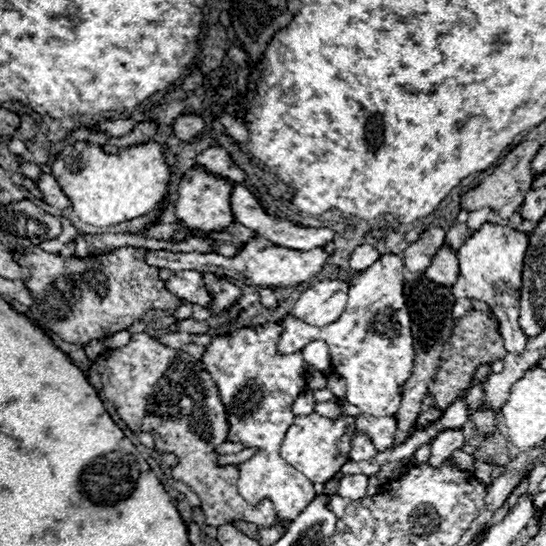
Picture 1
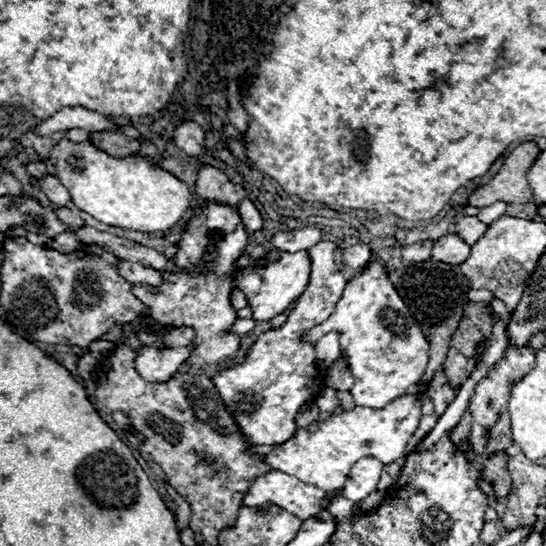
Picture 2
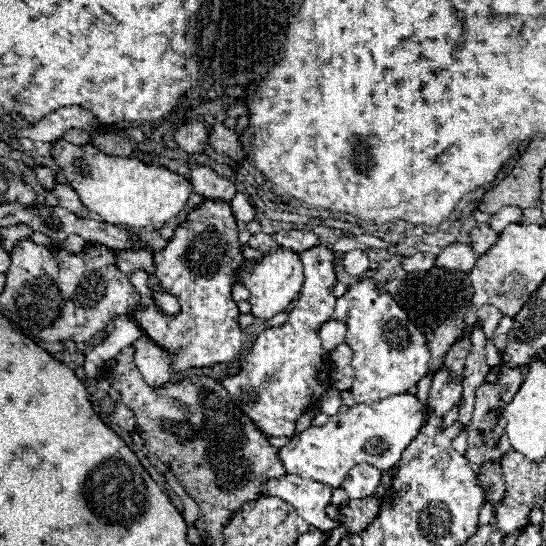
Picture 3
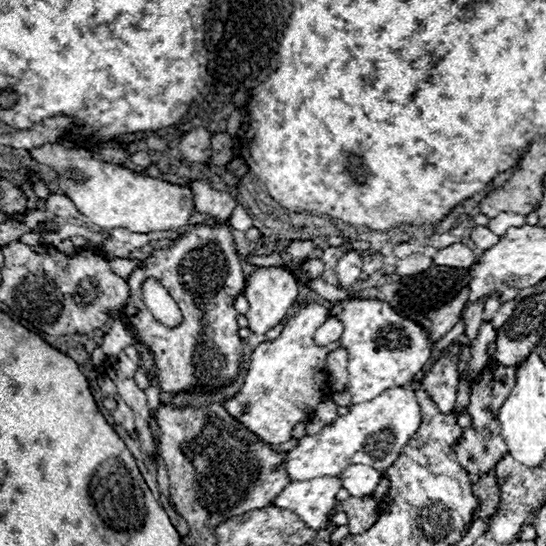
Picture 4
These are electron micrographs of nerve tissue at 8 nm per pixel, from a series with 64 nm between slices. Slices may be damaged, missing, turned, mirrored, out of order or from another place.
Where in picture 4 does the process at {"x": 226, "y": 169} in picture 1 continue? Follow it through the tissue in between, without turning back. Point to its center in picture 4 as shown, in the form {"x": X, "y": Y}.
{"x": 221, "y": 205}

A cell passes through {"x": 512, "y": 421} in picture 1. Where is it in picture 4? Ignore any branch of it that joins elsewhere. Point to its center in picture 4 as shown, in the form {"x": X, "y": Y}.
{"x": 528, "y": 422}

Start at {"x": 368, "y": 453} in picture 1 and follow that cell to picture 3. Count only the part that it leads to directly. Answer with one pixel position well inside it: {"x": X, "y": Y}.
{"x": 363, "y": 480}

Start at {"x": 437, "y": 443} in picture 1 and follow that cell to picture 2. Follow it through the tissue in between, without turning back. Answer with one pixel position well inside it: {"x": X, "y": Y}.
{"x": 459, "y": 435}

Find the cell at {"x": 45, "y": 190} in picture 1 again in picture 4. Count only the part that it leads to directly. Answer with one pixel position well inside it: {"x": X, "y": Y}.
{"x": 60, "y": 205}

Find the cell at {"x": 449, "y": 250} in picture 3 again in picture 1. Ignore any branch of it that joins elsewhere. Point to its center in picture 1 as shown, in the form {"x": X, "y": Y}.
{"x": 444, "y": 269}

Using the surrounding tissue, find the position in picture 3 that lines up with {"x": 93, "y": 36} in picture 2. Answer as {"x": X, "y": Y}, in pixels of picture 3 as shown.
{"x": 87, "y": 39}

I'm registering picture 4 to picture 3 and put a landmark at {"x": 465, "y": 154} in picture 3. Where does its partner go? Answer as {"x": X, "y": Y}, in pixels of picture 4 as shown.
{"x": 464, "y": 159}

